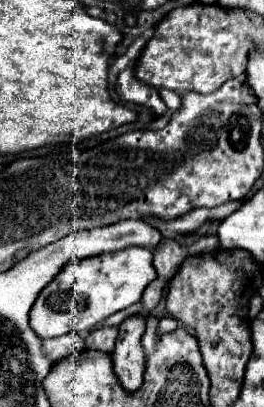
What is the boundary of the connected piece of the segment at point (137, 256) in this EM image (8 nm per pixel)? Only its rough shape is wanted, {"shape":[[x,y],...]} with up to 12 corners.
{"shape":[[143,247],[69,261],[33,303],[41,339],[87,333],[155,277]]}

